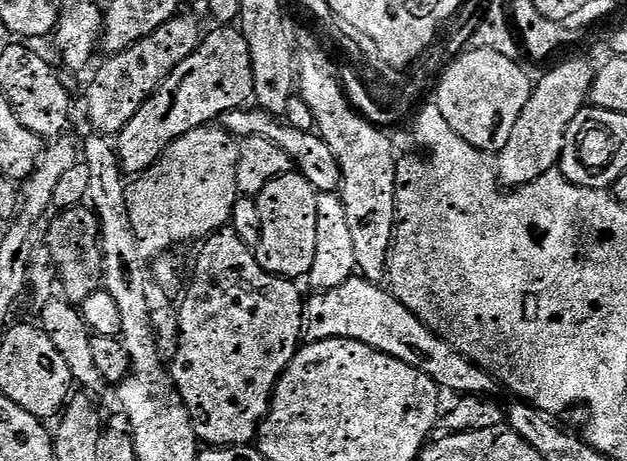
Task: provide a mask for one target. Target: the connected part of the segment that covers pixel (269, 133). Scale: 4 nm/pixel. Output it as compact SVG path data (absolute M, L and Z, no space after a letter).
M240 109L227 112L225 116L226 130L236 136L239 134L239 137L251 135L257 138L264 138L265 141L271 141L273 145L277 145L291 158L294 170L303 175L305 181L309 181L309 185L313 185L315 191L320 193L324 191L338 192L339 183L343 178L341 177L341 169L337 165L337 157L333 157L333 149L329 149L327 142L318 133L293 129L286 121L280 121L270 111L262 109L251 110Z

